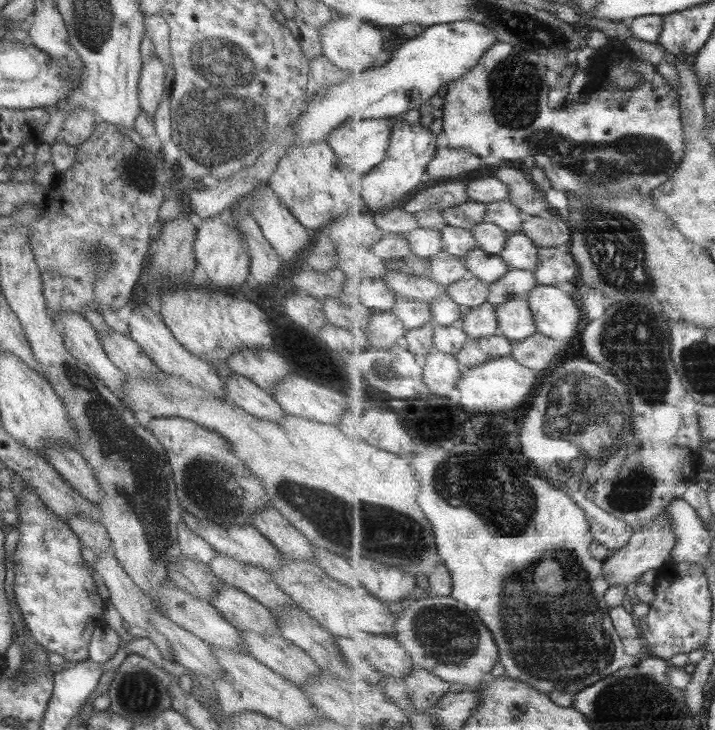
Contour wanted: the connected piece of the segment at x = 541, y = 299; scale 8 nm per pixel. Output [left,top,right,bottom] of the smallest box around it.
[528,285,584,345]

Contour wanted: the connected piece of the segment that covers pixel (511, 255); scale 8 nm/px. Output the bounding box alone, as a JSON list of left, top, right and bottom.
[502,232,540,272]

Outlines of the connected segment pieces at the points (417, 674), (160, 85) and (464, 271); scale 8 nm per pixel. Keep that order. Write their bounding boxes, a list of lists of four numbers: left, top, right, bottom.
[[404,666,452,712],[139,54,166,117],[429,251,473,288]]

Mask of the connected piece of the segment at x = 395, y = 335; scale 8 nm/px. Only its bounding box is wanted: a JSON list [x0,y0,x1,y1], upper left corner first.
[366,312,410,350]

